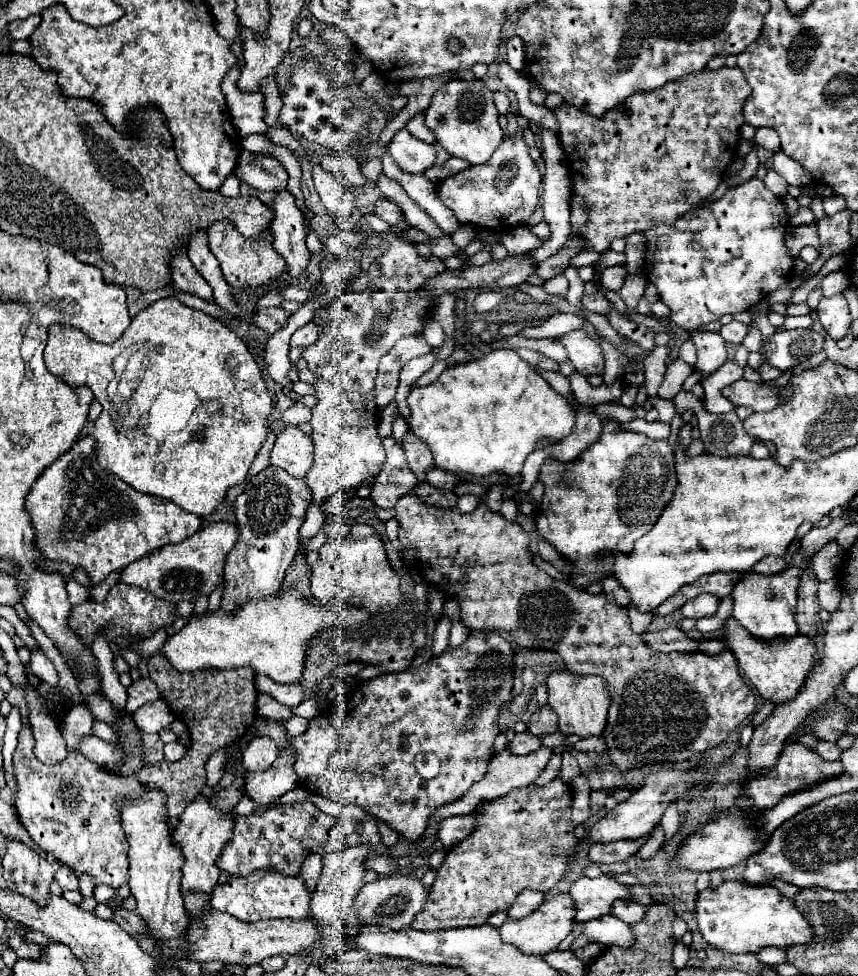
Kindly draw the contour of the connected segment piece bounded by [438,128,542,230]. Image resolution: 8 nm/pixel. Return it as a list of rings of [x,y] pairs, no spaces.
[[[518,128],[512,136],[502,140],[502,144],[494,150],[492,158],[484,166],[468,166],[466,170],[442,180],[438,184],[438,196],[462,224],[506,230],[510,226],[528,222],[538,204],[540,182],[542,176],[536,162],[528,154],[524,130]]]

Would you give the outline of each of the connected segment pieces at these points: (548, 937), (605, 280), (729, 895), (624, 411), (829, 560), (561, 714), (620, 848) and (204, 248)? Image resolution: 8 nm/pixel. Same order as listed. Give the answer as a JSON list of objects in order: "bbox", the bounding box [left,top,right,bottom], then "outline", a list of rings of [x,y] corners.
[{"bbox":[498,894,574,956],"outline":[[[560,894],[552,900],[542,902],[530,916],[520,918],[520,920],[506,920],[498,932],[502,936],[504,942],[518,946],[518,950],[522,950],[522,954],[528,956],[544,956],[548,952],[552,952],[572,930],[574,924],[574,908],[572,908],[572,898],[568,894]]]},{"bbox":[602,266,626,290],"outline":[[[612,266],[612,268],[604,268],[602,270],[602,284],[608,290],[618,290],[624,284],[626,278],[626,268],[624,266]]]},{"bbox":[696,880,812,952],"outline":[[[726,880],[718,888],[706,888],[696,896],[696,920],[704,940],[724,952],[758,952],[764,946],[786,948],[812,940],[812,926],[774,886],[746,886],[742,880]]]},{"bbox":[596,404,636,424],"outline":[[[600,404],[600,406],[596,406],[596,414],[600,414],[600,418],[620,420],[622,424],[636,420],[634,408],[626,408],[626,406],[620,406],[620,404]]]},{"bbox":[814,542,841,582],"outline":[[[828,542],[814,558],[814,572],[818,576],[820,582],[826,582],[826,580],[832,580],[835,577],[837,571],[834,568],[838,568],[841,560],[839,555],[840,547],[836,542]]]},{"bbox":[546,670,610,736],"outline":[[[552,670],[546,678],[548,684],[548,704],[558,714],[558,730],[562,734],[578,736],[600,736],[606,726],[606,714],[610,706],[608,690],[600,676],[580,676],[568,670]]]},{"bbox":[588,838,646,864],"outline":[[[644,838],[634,840],[620,840],[620,842],[610,842],[610,844],[596,844],[588,850],[588,858],[594,864],[600,862],[624,862],[626,858],[630,858],[634,852],[640,850],[640,846],[646,842]]]},{"bbox":[188,230,242,318],"outline":[[[194,230],[194,232],[192,232],[192,240],[190,240],[190,246],[188,246],[188,256],[190,256],[194,268],[196,268],[196,270],[208,280],[208,284],[212,286],[216,304],[224,306],[228,312],[232,312],[232,314],[236,314],[236,316],[242,318],[242,312],[240,312],[240,308],[236,306],[234,298],[230,296],[230,288],[228,288],[226,282],[224,282],[220,264],[218,264],[216,256],[208,250],[208,232],[206,232],[206,230]]]}]

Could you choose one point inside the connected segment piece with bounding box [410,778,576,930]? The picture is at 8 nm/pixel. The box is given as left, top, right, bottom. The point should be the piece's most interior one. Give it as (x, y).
(520, 842)

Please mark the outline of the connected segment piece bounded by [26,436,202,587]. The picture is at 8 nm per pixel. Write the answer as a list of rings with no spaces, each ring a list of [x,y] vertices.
[[[84,436],[72,444],[68,452],[64,452],[52,466],[48,466],[42,476],[34,482],[28,498],[26,498],[26,508],[32,516],[32,524],[36,528],[36,546],[48,560],[56,562],[68,562],[72,566],[82,568],[88,578],[91,587],[98,586],[110,572],[122,570],[130,562],[142,558],[144,554],[158,550],[166,544],[176,544],[194,532],[202,528],[202,518],[196,514],[190,514],[182,510],[180,506],[152,496],[152,494],[142,494],[134,490],[132,486],[124,484],[120,478],[114,474],[106,472],[98,462],[96,462],[96,440],[90,436]]]

